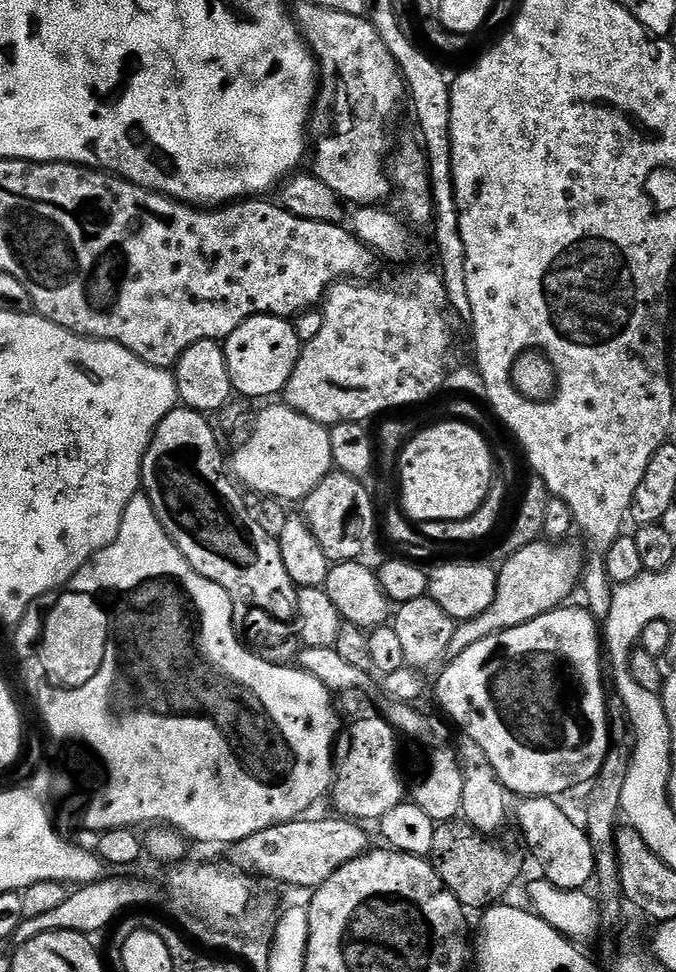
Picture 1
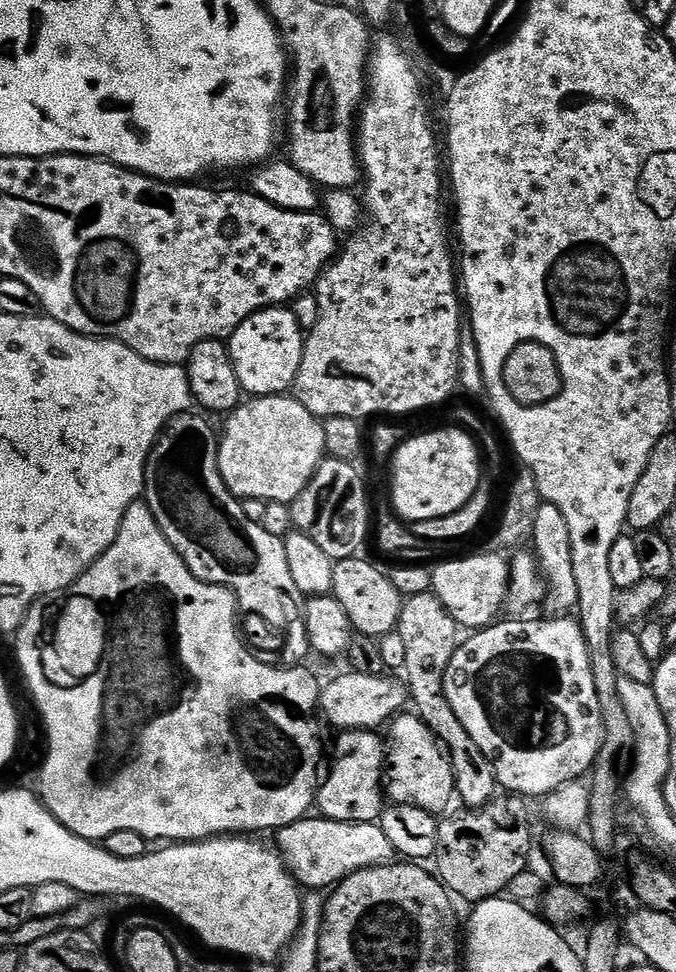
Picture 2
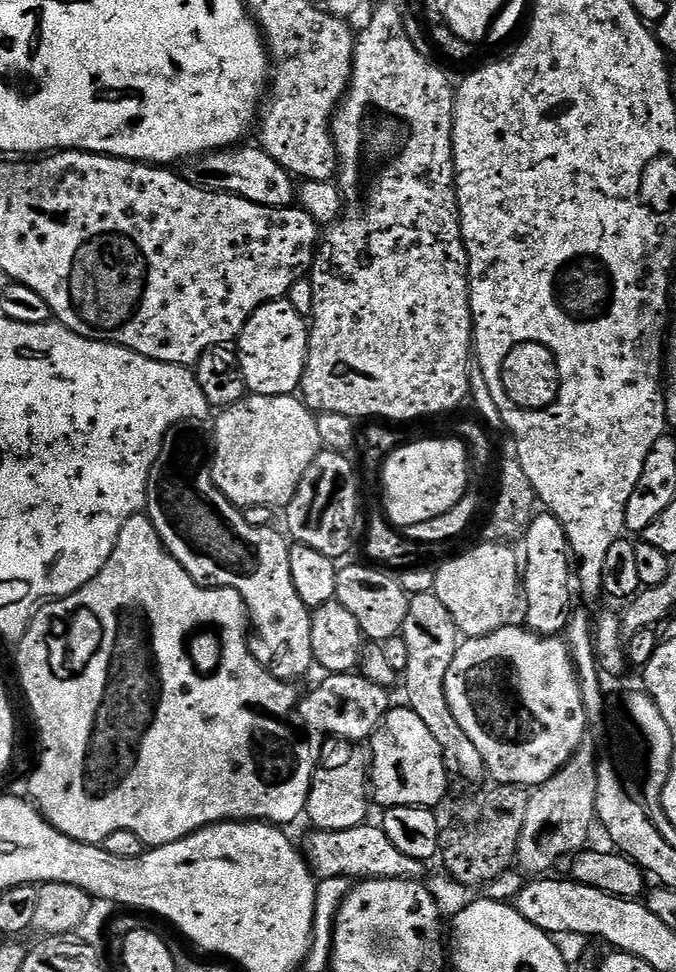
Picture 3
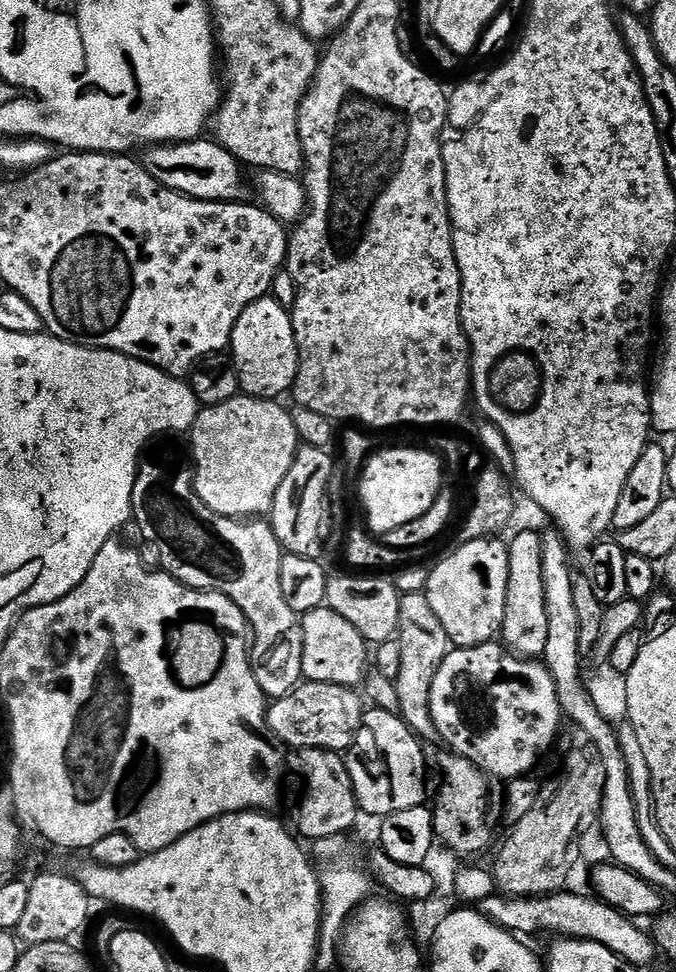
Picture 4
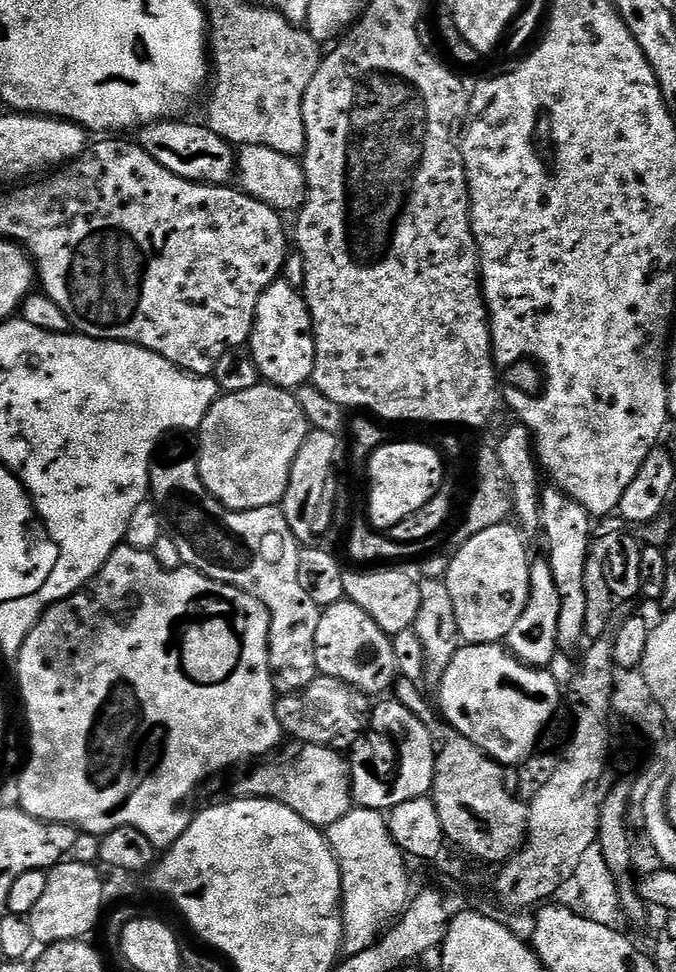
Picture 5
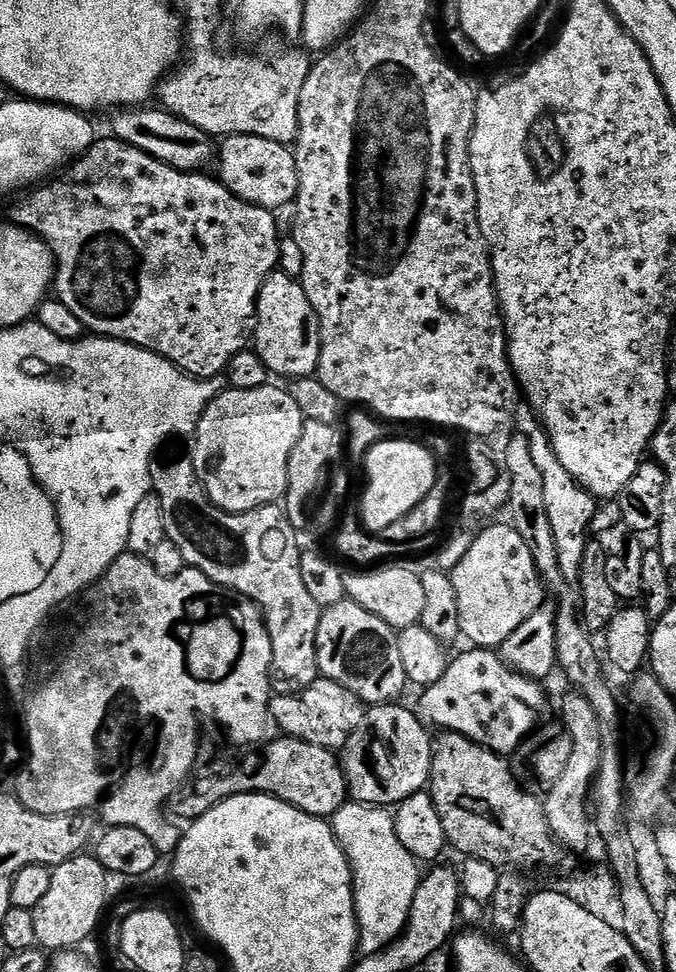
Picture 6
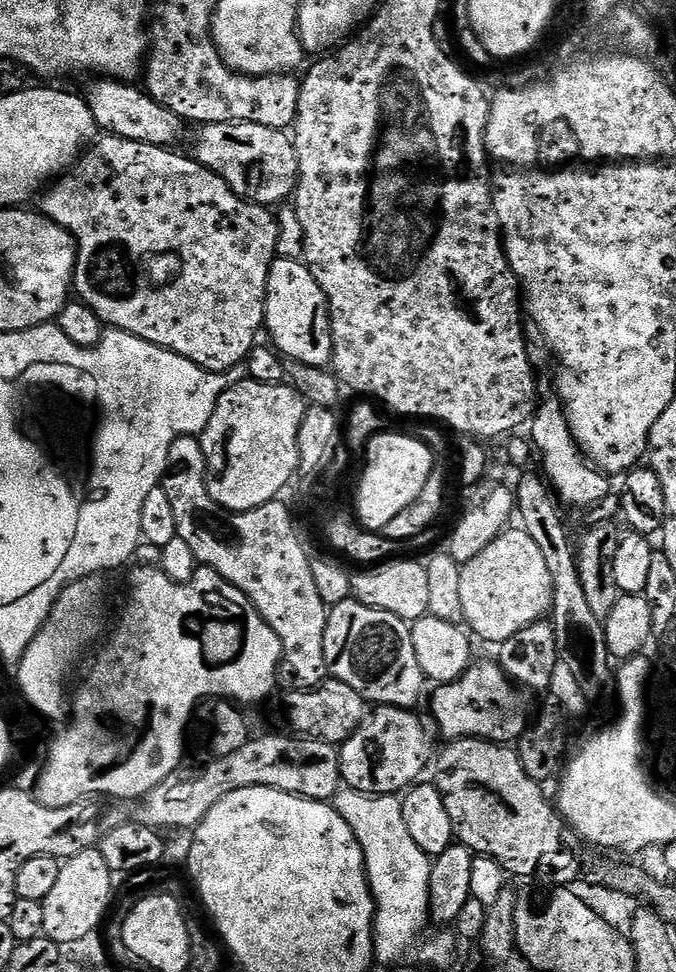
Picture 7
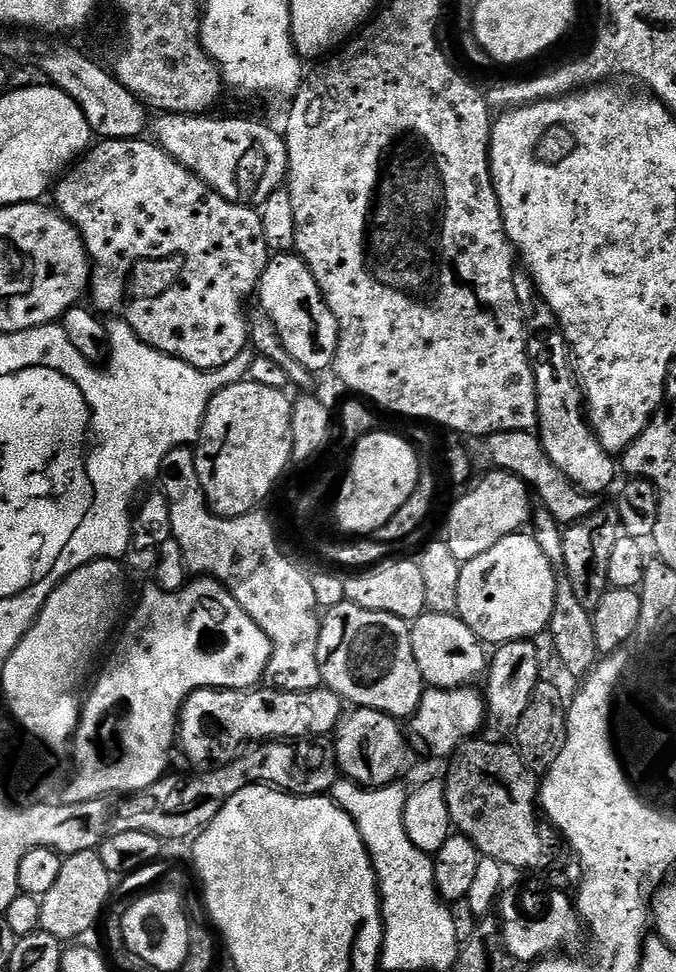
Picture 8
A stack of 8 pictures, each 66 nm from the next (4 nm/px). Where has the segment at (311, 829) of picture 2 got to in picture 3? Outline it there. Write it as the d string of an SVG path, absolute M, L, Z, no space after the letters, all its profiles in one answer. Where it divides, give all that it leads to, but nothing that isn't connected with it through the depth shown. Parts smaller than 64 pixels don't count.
M363 823L344 831L312 831L308 848L312 854L312 868L317 877L338 878L354 876L356 880L369 879L417 879L426 868L425 863L410 855L404 855L392 842L383 827Z

